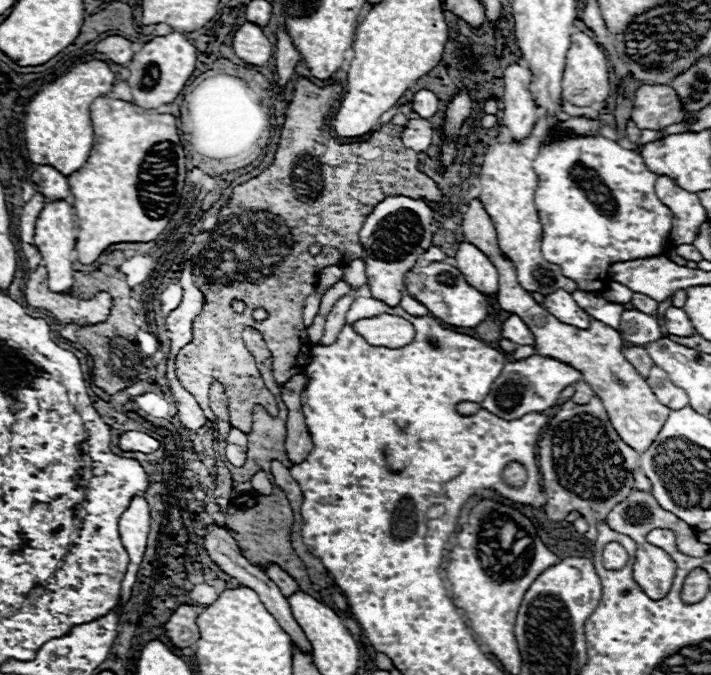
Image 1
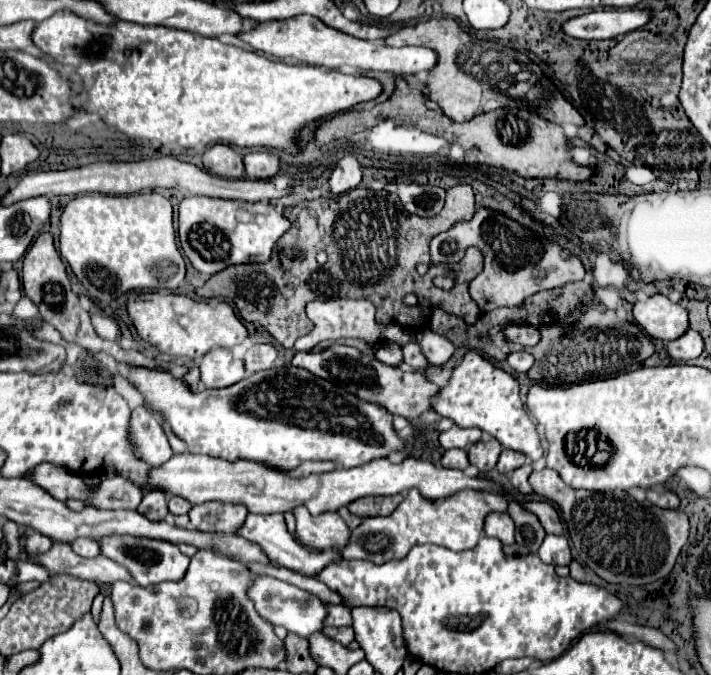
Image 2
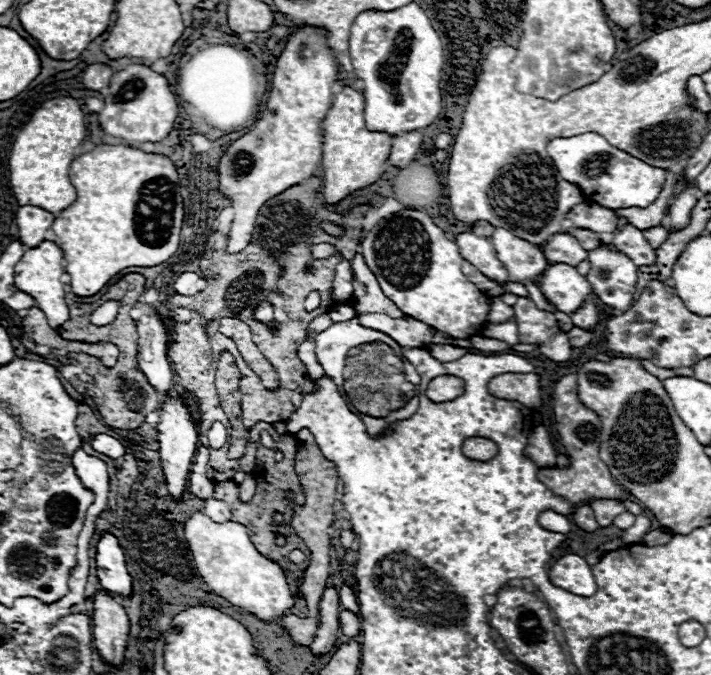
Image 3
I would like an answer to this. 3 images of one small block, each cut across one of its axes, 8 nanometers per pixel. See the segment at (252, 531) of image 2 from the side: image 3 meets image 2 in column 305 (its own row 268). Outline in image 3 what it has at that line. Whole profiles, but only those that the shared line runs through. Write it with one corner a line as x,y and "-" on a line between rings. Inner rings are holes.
550,264
538,278
538,286
546,300
566,314
578,310
592,294
590,282
568,264

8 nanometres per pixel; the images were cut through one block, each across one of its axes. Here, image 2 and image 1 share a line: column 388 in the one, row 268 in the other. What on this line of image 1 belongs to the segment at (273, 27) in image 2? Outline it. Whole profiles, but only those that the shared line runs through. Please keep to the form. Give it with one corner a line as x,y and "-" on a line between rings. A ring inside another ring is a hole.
52,200
46,202
46,206
42,208
38,220
36,220
36,246
42,252
42,264
48,270
48,286
54,292
70,292
72,284
74,284
74,270
72,270
72,260
74,260
74,246
78,230
74,228
74,220
76,214
72,204
68,204
66,200

